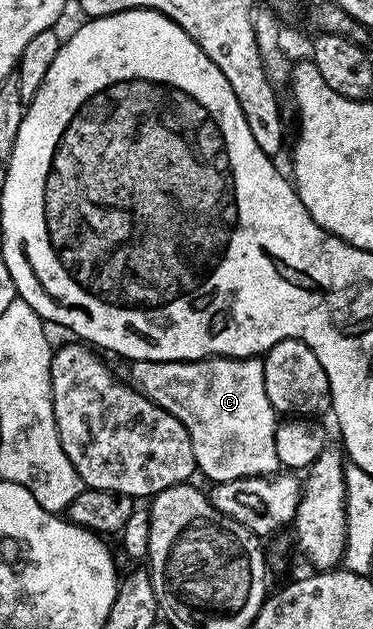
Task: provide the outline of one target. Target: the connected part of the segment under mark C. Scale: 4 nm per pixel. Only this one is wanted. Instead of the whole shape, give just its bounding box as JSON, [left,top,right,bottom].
[129,356,280,482]

